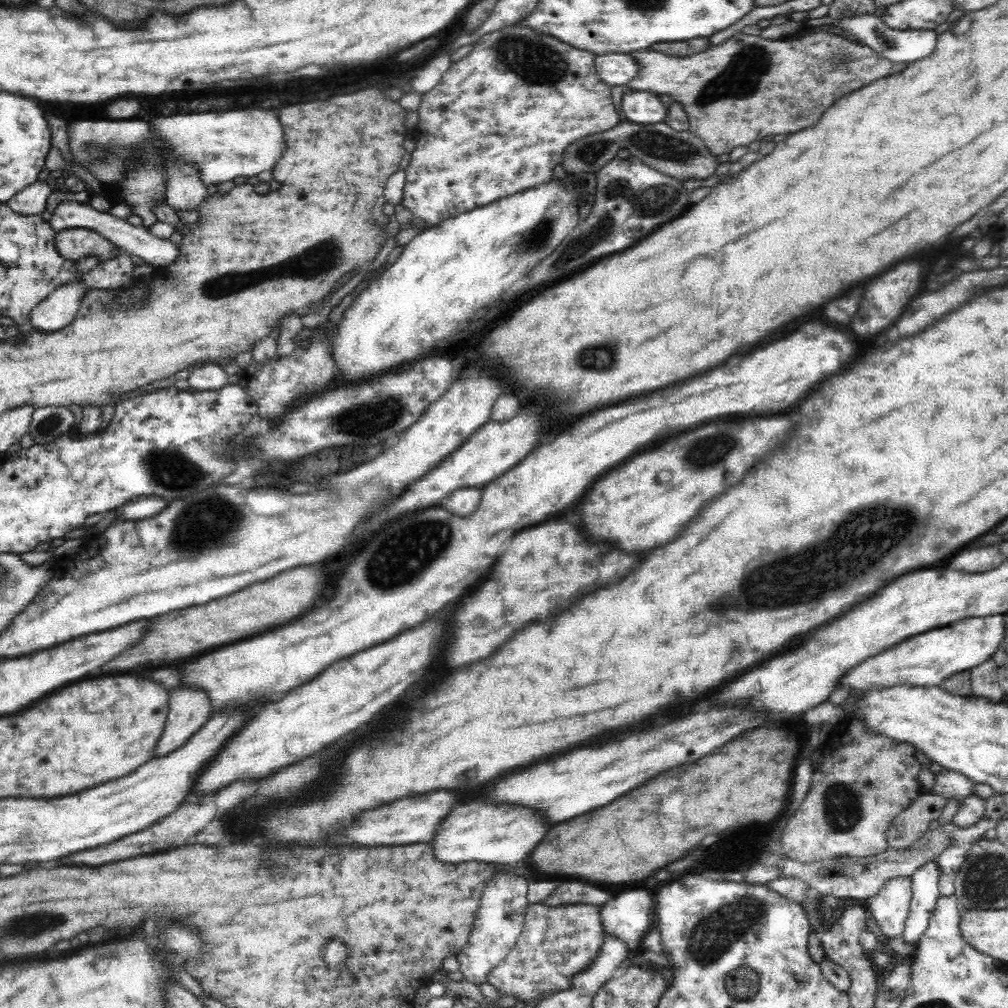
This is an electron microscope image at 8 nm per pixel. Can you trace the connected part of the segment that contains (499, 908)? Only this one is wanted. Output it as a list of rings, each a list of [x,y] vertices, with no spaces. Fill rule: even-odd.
[[[496,872],[482,892],[480,908],[468,940],[468,946],[458,954],[460,970],[466,980],[474,984],[485,982],[486,974],[514,948],[518,936],[522,934],[529,902],[527,901],[528,879],[514,872]]]

